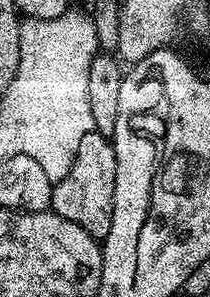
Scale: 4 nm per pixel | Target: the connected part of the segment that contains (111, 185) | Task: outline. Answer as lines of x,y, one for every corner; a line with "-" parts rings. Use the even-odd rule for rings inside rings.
93,132
81,139
75,162
64,179
54,182
50,209
56,215
84,227
94,240
105,242
108,231
112,231
112,211
116,195
116,151
114,142
103,133

